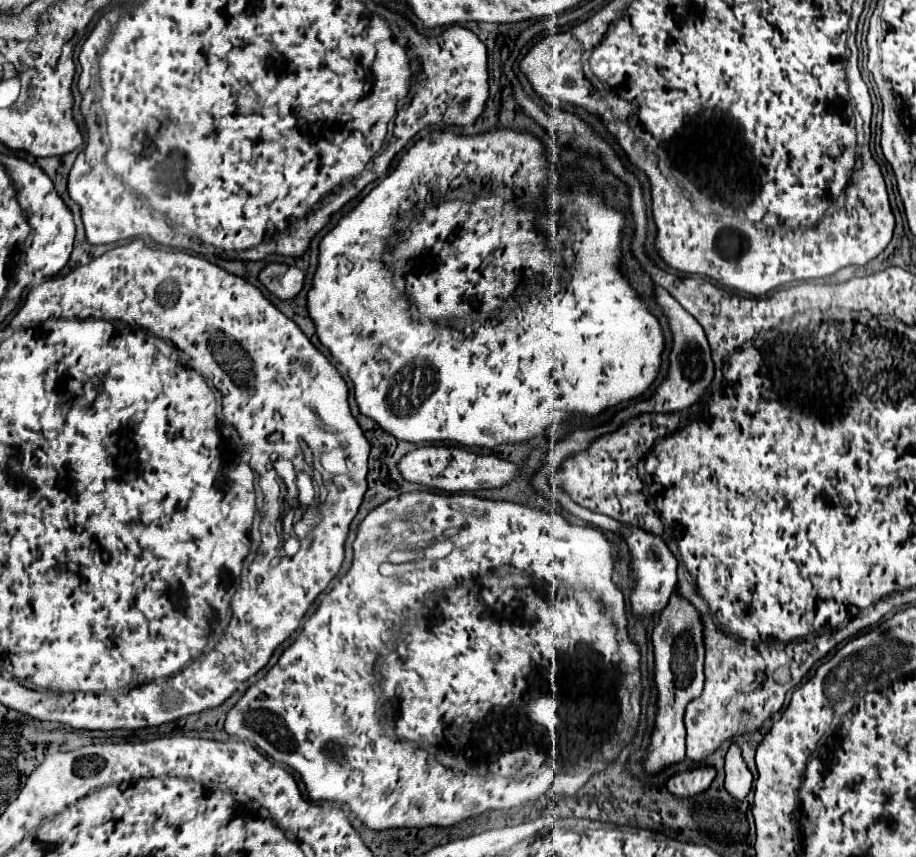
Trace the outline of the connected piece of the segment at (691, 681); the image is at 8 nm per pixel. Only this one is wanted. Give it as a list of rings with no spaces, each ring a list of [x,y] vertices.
[[[679,586],[669,598],[669,604],[659,612],[657,624],[653,628],[653,646],[655,646],[655,686],[657,686],[657,726],[651,736],[651,746],[645,760],[647,772],[659,772],[663,766],[679,762],[685,758],[685,706],[695,700],[705,686],[705,638],[703,638],[703,620],[701,614],[689,600],[679,594]]]

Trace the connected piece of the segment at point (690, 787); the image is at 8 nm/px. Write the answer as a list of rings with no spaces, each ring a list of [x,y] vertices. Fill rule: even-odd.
[[[695,766],[689,770],[681,770],[677,774],[673,774],[667,780],[667,788],[669,792],[673,792],[675,796],[695,796],[699,792],[703,792],[705,788],[709,788],[709,784],[713,782],[713,778],[717,776],[713,766]]]

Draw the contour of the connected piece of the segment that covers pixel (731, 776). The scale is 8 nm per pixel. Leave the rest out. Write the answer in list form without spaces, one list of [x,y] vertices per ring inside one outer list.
[[[731,742],[729,752],[725,756],[725,774],[727,774],[725,776],[727,792],[737,800],[745,800],[751,790],[751,784],[753,784],[753,774],[749,770],[749,766],[745,764],[737,742]]]

